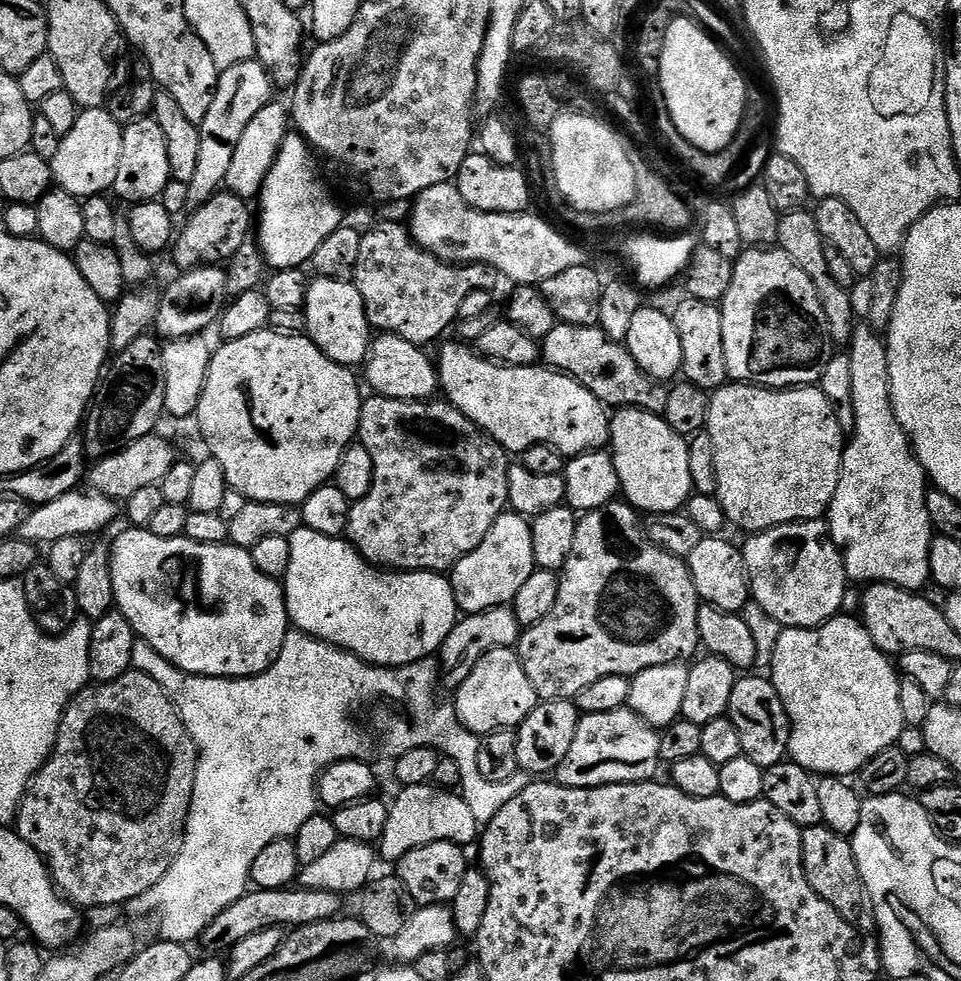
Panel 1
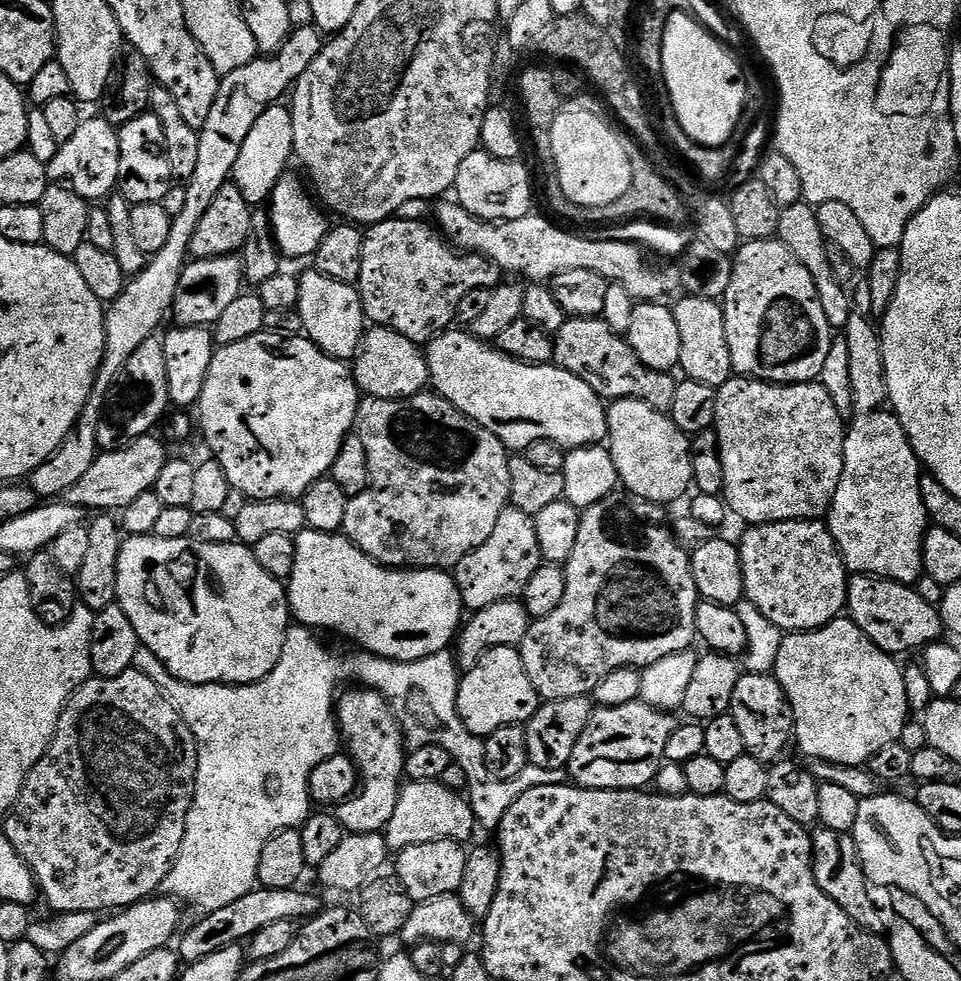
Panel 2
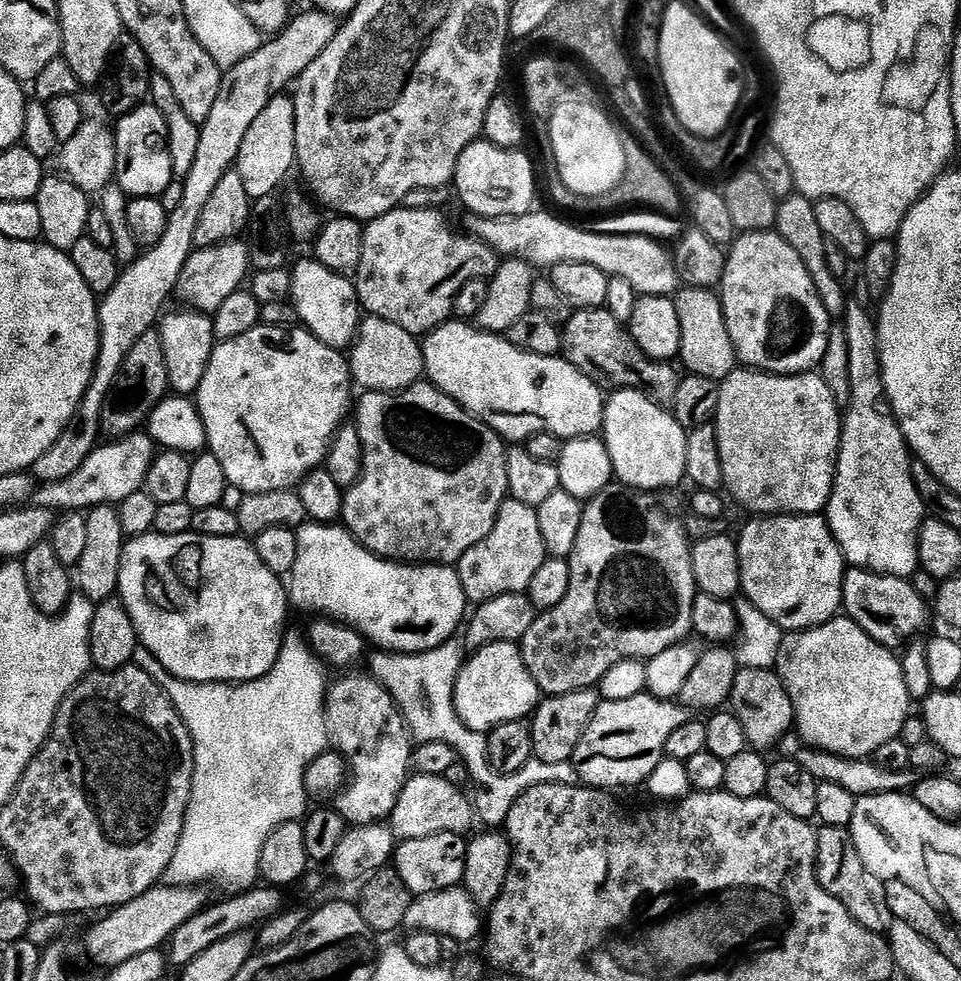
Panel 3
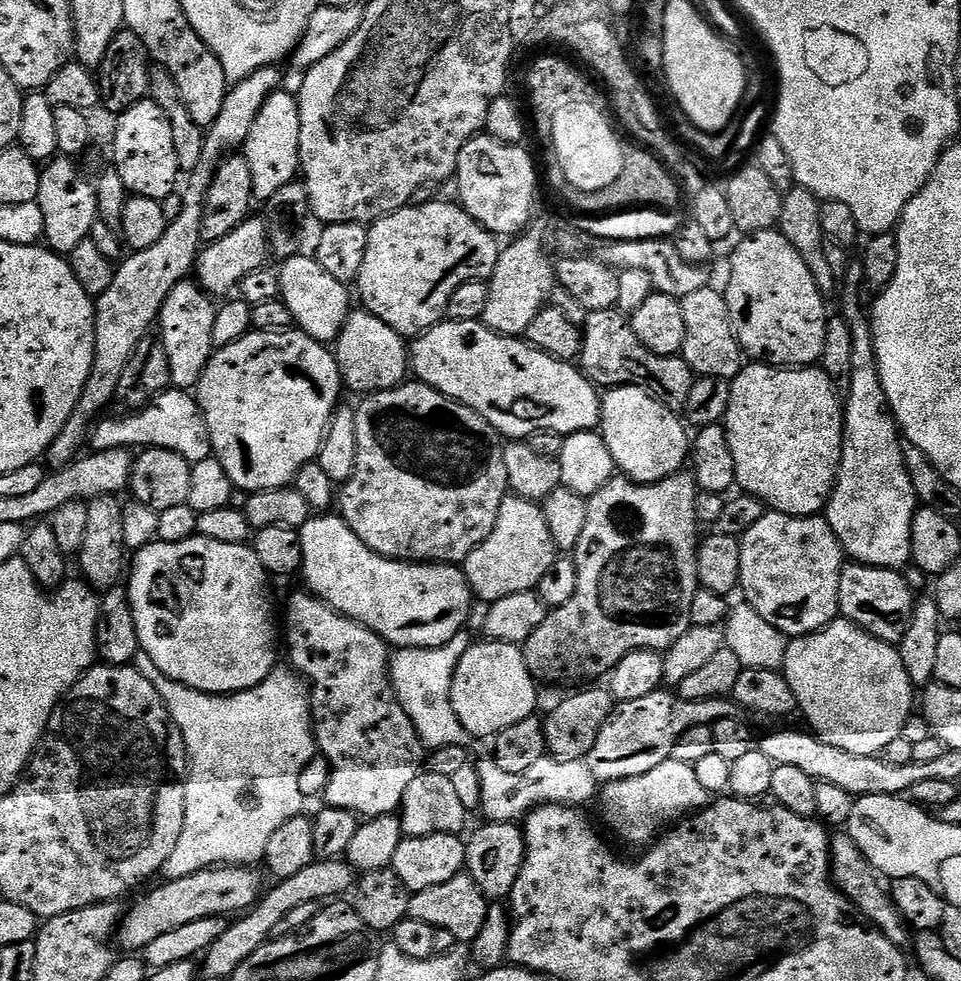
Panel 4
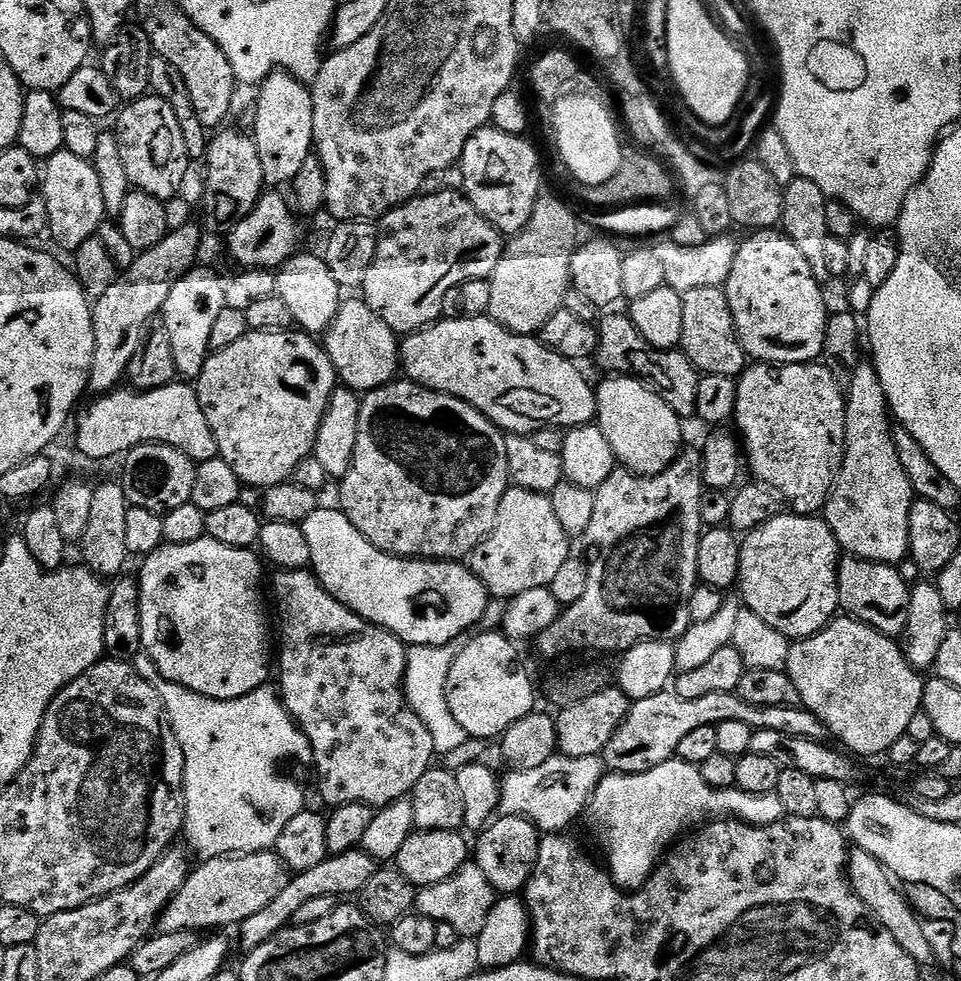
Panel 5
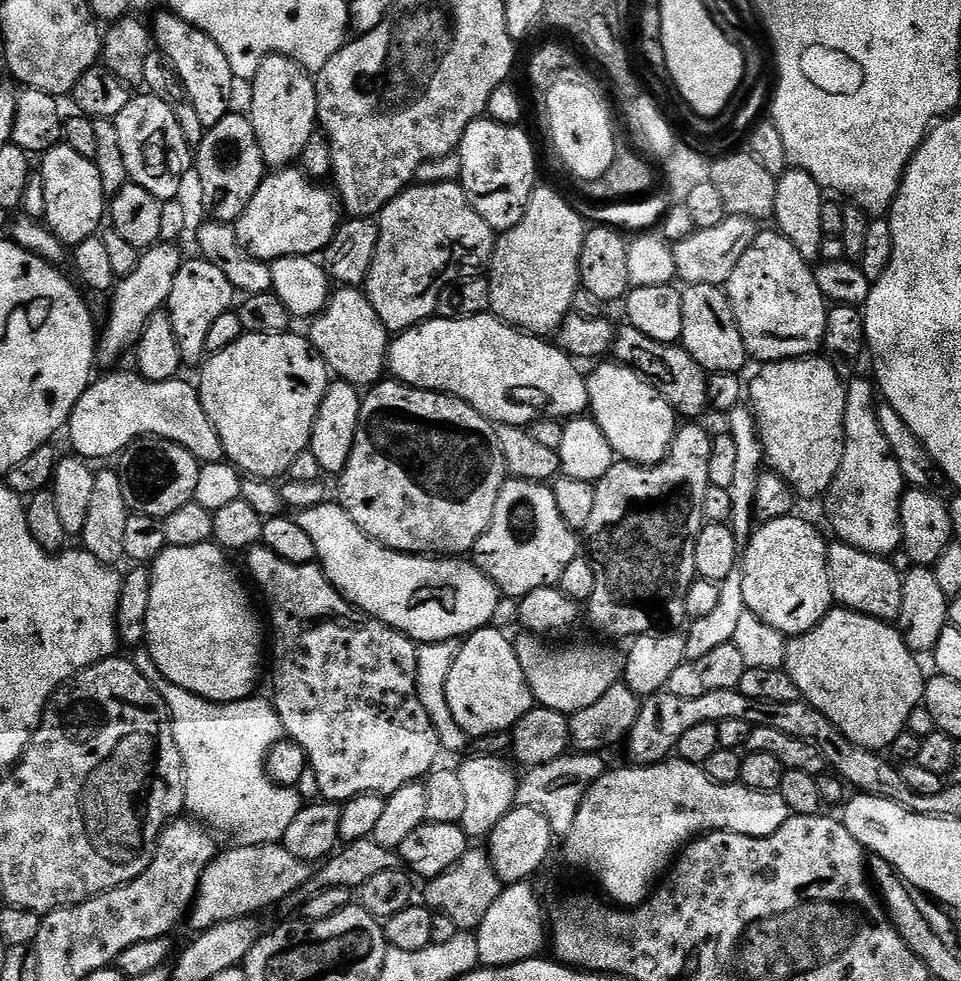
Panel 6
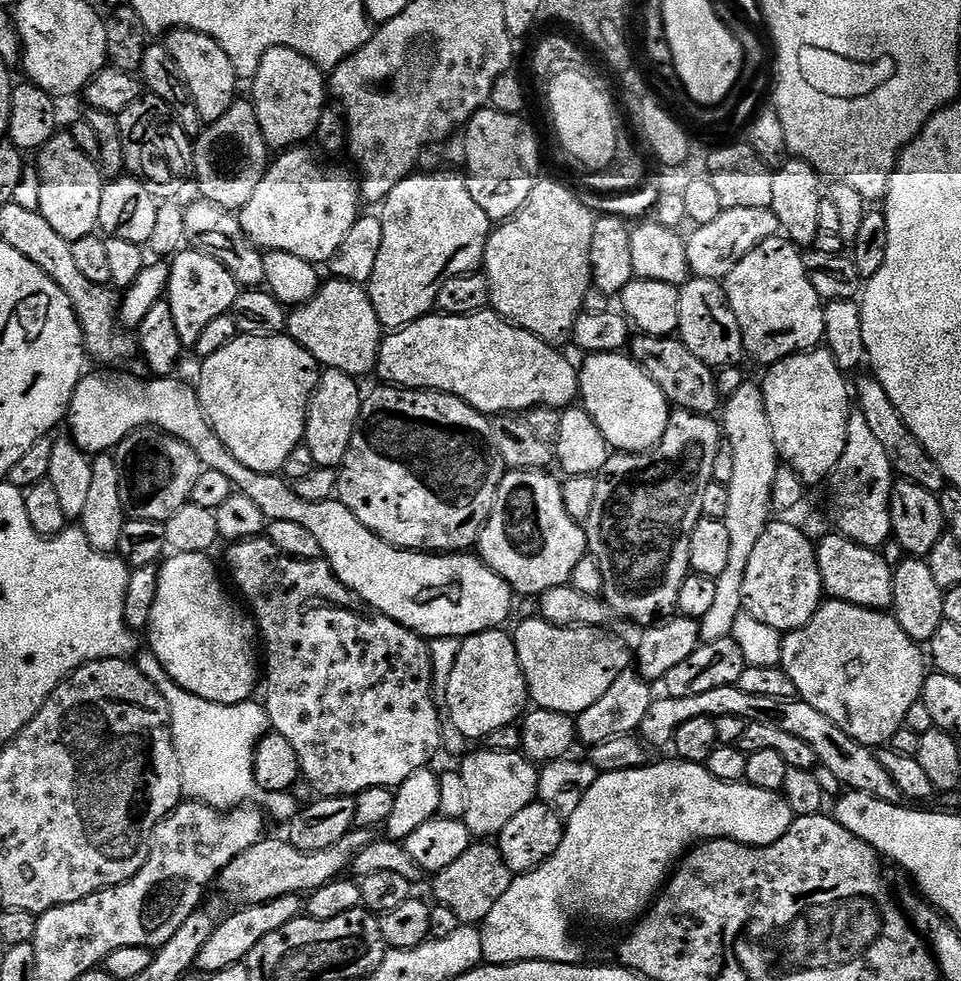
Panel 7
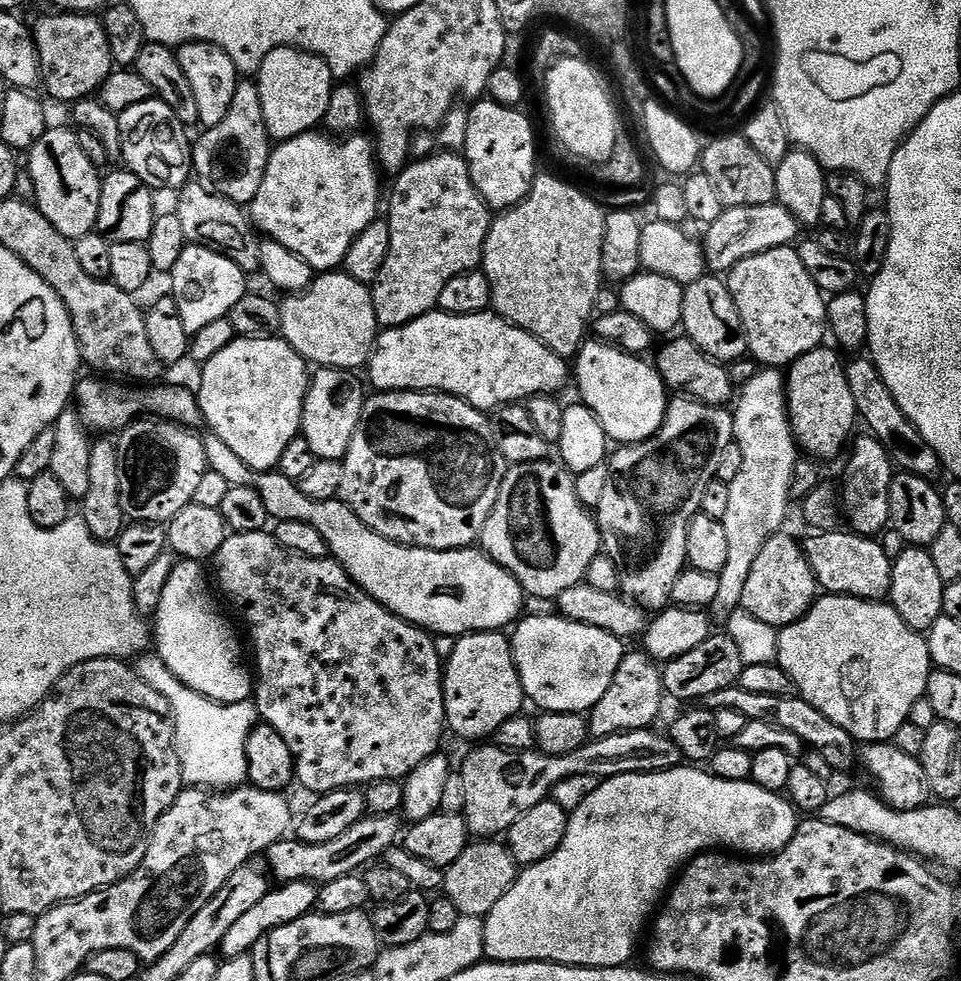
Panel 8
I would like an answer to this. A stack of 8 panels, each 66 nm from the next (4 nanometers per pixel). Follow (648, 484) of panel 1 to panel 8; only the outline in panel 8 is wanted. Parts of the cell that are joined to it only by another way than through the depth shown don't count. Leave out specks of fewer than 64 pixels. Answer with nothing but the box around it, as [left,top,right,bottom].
[574,338,669,446]

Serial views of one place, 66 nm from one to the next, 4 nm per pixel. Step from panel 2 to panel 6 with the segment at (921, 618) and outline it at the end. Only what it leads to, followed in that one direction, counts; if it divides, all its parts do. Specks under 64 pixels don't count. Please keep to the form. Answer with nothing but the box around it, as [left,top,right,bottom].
[828,542,904,621]

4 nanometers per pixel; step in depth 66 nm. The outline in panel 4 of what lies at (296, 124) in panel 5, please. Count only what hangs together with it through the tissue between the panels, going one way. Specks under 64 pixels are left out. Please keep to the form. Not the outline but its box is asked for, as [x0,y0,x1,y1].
[242,90,302,202]

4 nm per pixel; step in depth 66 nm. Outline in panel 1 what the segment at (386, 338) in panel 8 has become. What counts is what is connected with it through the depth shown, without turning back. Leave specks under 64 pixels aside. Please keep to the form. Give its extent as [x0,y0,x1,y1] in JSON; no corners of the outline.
[435,343,609,458]

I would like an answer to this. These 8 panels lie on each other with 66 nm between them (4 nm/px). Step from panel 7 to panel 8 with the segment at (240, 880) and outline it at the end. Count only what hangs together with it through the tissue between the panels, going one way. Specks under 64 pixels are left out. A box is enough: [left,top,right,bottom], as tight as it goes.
[266,815,402,886]

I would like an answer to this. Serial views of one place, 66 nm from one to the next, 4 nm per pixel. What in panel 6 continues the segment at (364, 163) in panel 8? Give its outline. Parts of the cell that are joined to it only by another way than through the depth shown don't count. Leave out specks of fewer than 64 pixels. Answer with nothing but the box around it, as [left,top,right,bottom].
[234,166,342,262]

